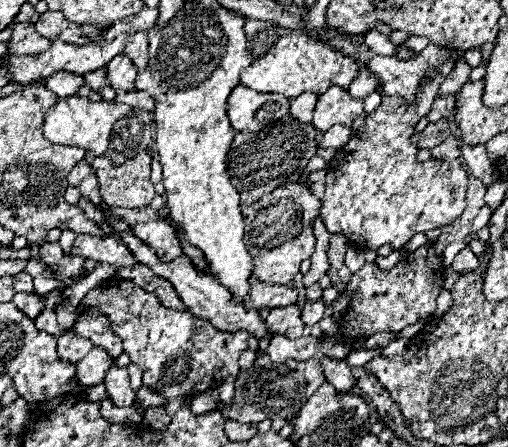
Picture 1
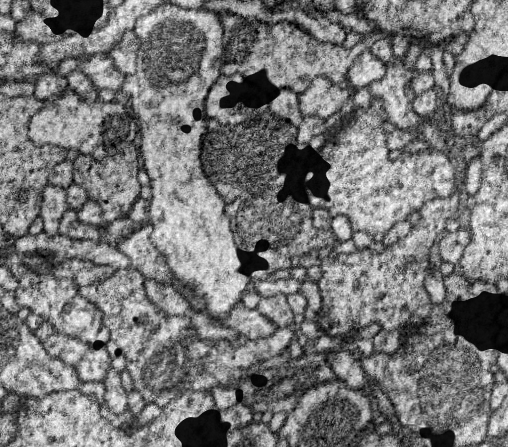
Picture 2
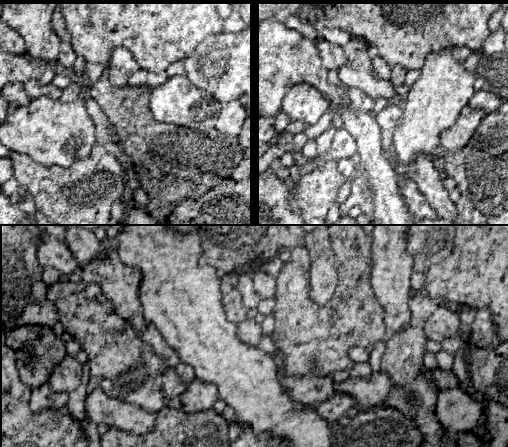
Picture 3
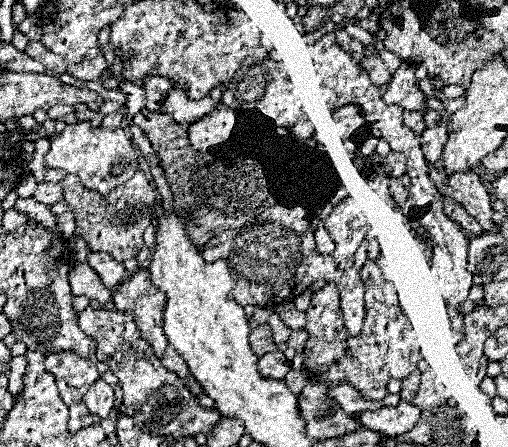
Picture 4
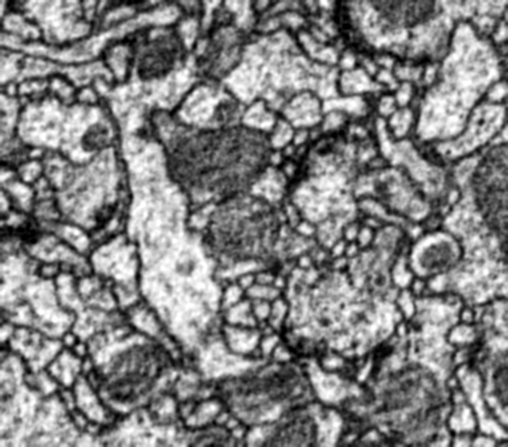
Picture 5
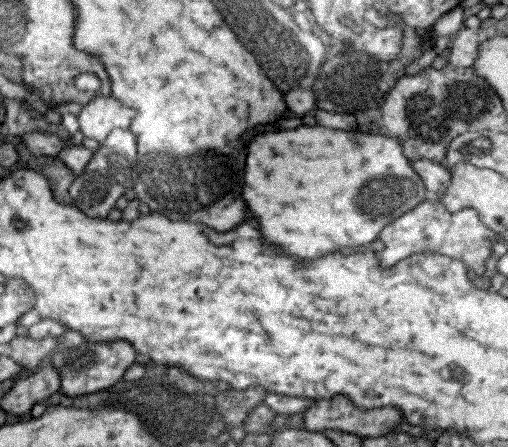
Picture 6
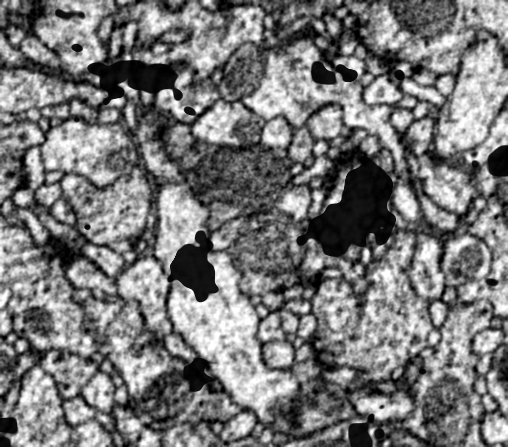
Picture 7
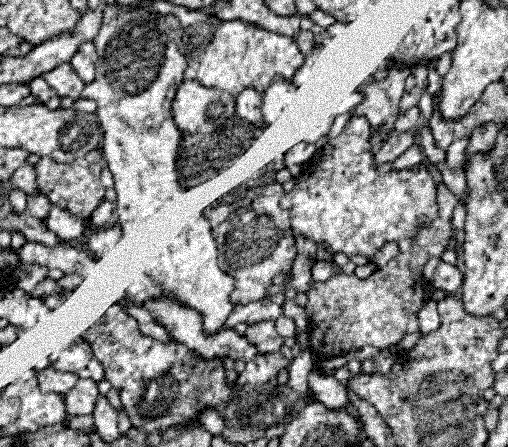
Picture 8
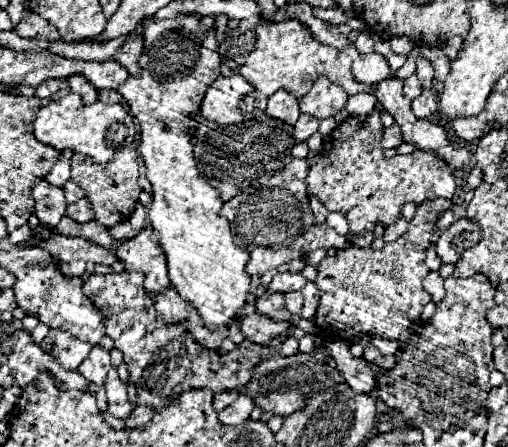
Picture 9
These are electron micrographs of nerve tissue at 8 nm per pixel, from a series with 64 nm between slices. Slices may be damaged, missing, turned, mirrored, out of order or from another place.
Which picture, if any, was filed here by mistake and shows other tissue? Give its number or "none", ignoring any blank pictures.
6

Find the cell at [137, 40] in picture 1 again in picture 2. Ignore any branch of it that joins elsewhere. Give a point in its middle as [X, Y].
[125, 53]

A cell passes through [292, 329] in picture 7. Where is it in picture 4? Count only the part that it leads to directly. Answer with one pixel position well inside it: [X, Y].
[281, 334]

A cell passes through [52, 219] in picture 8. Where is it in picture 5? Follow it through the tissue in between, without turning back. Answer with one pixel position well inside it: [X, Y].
[43, 211]

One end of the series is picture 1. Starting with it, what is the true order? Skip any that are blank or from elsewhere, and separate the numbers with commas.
1, 8, 2, 9, 5, 7, 4, 3

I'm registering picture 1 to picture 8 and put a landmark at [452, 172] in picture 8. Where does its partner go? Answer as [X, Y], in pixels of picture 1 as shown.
[484, 169]

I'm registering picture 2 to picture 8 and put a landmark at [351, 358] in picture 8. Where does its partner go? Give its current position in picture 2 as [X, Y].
[362, 335]

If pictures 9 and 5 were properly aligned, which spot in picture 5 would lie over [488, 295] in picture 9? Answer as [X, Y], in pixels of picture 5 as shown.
[459, 314]

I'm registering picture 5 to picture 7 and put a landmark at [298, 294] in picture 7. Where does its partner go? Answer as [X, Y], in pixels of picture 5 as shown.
[268, 280]

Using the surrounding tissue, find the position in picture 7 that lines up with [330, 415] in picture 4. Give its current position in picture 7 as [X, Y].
[336, 403]

